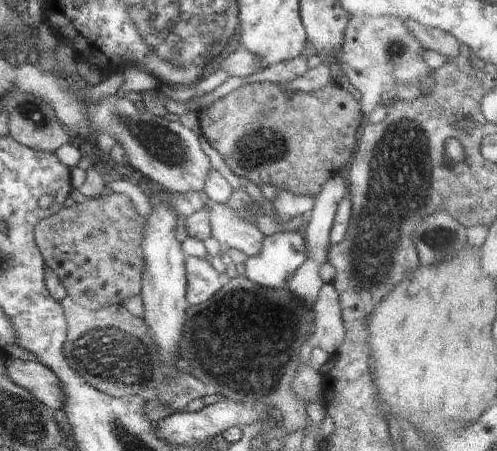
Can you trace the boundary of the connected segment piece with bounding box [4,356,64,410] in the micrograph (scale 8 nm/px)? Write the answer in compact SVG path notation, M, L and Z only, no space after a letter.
M4 356L4 370L6 377L12 380L13 384L30 392L37 400L40 400L46 407L54 410L64 408L64 394L58 384L58 376L50 372L44 364L37 361L22 360Z

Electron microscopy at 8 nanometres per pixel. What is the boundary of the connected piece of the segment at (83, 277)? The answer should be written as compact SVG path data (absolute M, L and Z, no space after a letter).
M107 190L98 197L74 204L70 208L57 208L53 215L40 220L34 228L34 239L41 251L45 266L56 272L66 290L67 297L74 303L100 310L108 304L122 304L126 298L141 295L142 270L142 230L146 228L146 217L140 216L132 202L124 194Z

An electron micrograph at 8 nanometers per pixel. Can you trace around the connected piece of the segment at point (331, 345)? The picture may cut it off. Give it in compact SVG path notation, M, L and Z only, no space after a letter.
M330 282L318 290L314 302L313 340L329 357L335 357L344 340L344 326L338 294Z

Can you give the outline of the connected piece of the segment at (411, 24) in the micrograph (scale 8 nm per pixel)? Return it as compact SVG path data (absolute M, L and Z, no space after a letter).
M406 20L410 32L422 42L424 48L435 51L440 55L448 57L448 60L454 59L462 52L462 44L448 32L434 29L424 28L416 20Z

